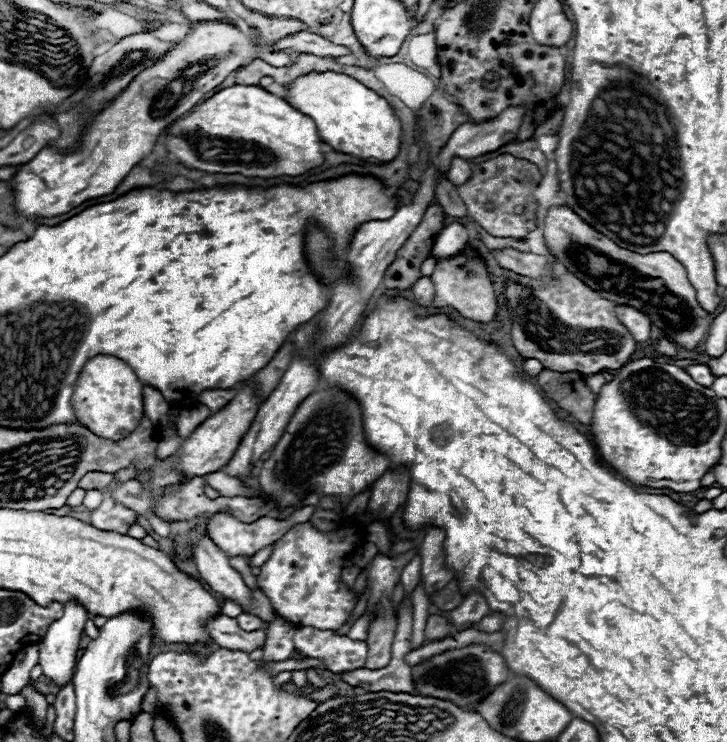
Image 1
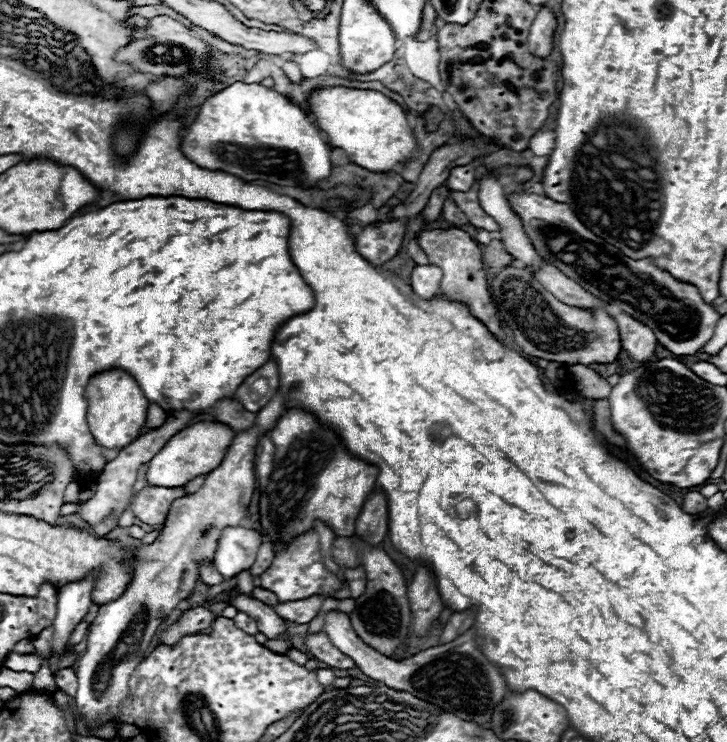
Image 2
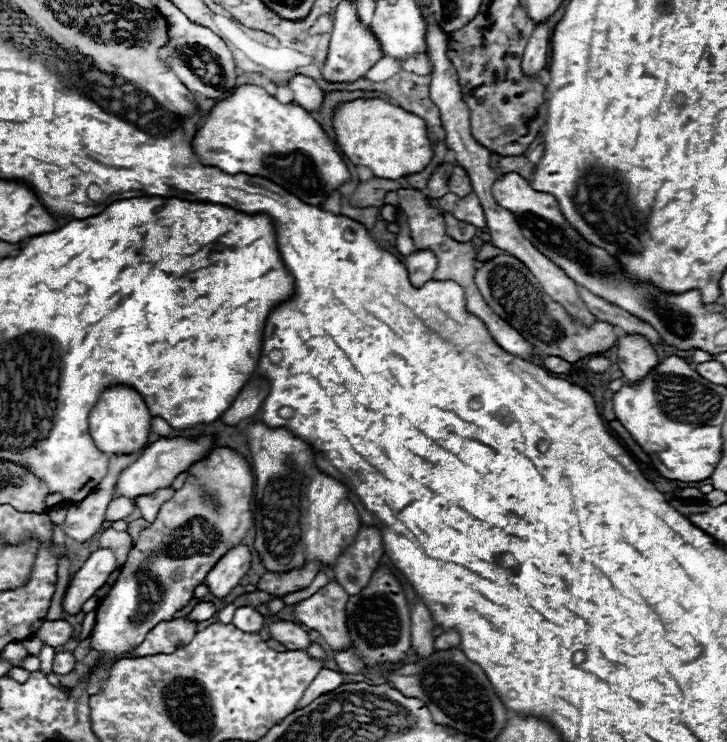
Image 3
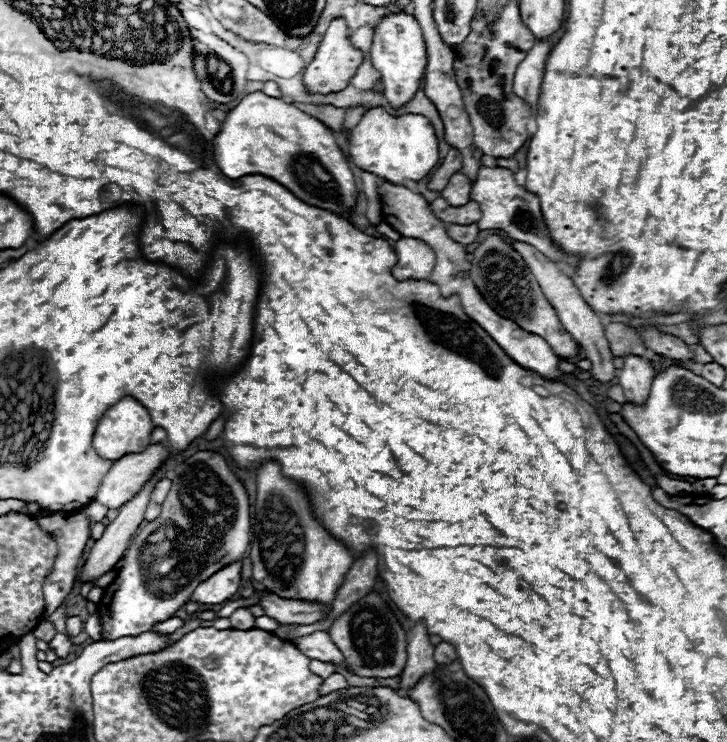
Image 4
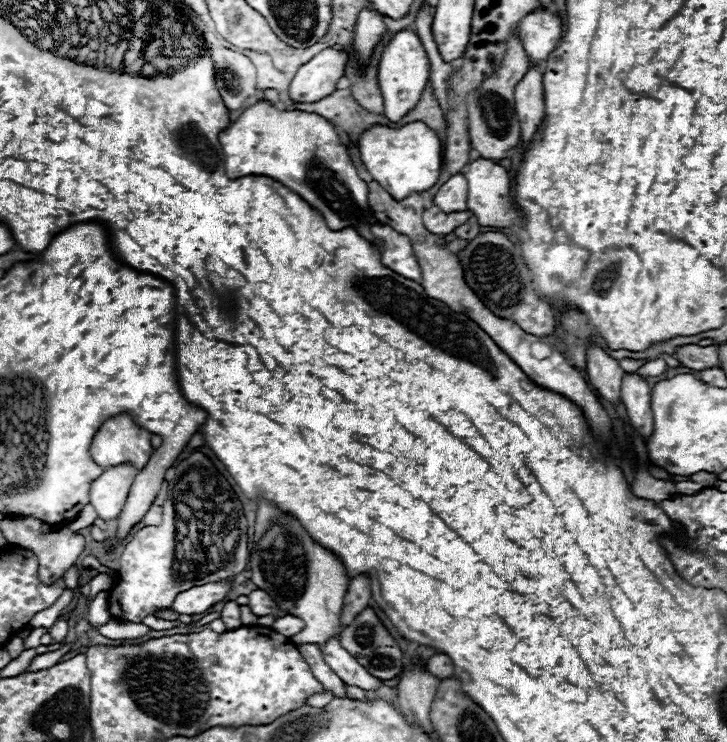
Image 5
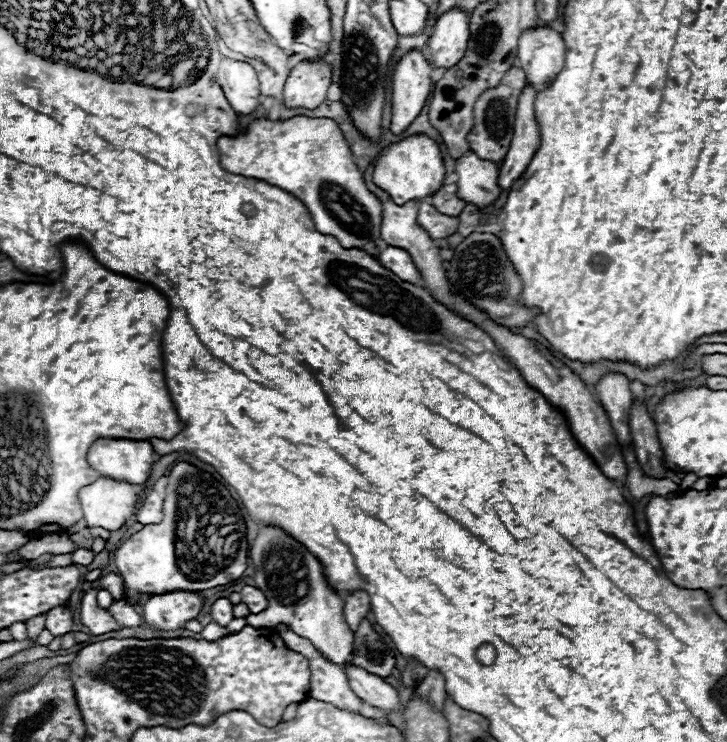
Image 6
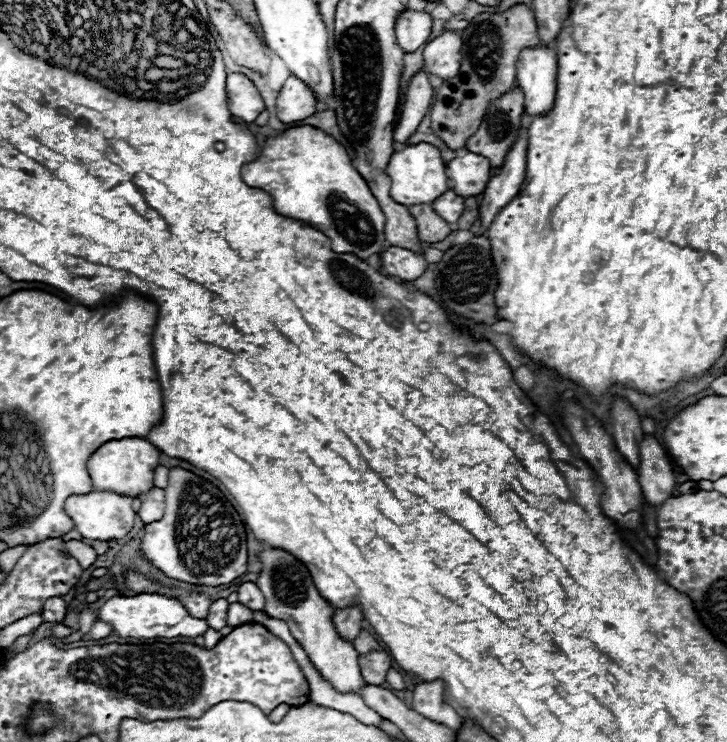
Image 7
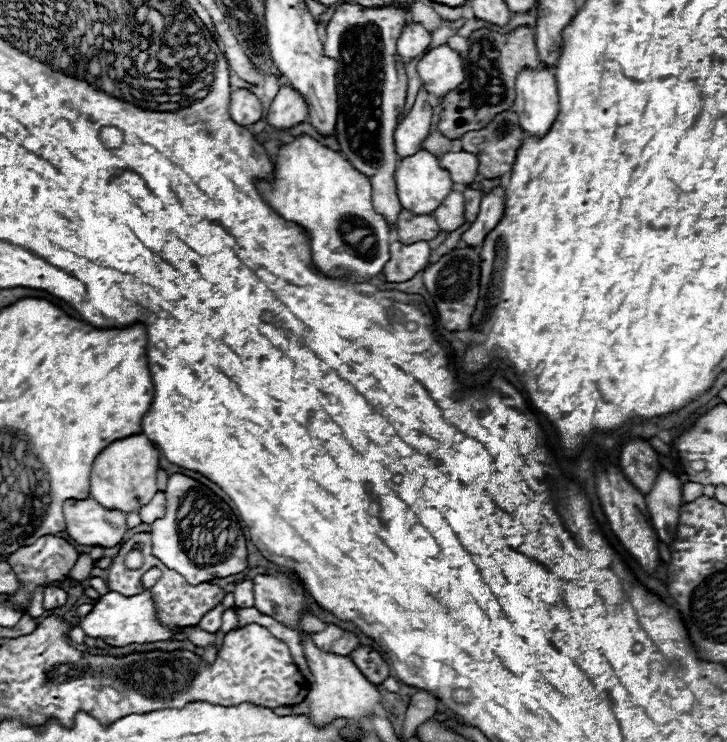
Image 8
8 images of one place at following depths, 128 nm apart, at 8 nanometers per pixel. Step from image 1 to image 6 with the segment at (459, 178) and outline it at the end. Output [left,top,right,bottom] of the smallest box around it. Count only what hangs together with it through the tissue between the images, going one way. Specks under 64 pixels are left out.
[432,184,466,216]

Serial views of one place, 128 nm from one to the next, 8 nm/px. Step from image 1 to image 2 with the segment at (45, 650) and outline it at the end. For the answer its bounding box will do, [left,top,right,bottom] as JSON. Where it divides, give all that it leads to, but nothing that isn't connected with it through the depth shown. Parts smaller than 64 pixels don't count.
[4,570,98,672]

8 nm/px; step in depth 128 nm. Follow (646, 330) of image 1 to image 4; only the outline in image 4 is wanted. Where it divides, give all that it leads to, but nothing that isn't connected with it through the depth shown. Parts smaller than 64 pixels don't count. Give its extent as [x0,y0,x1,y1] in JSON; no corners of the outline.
[618,356,654,404]

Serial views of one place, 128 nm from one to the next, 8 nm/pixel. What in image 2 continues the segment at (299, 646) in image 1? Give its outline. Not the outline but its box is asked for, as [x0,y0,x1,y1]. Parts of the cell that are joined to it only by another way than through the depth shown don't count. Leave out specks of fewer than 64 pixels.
[304,632,356,670]

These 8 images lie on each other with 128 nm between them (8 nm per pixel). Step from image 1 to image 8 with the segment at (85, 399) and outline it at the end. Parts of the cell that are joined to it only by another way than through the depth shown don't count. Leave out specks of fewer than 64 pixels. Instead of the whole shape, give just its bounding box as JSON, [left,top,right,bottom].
[90,434,160,514]

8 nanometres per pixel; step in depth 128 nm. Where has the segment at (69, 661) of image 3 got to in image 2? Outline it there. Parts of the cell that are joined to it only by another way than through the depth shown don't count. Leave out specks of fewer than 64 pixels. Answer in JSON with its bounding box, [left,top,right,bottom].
[56,668,76,696]

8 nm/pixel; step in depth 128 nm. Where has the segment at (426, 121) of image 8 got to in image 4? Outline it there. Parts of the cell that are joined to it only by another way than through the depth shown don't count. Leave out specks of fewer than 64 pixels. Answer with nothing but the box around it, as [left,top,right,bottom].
[368,12,428,110]

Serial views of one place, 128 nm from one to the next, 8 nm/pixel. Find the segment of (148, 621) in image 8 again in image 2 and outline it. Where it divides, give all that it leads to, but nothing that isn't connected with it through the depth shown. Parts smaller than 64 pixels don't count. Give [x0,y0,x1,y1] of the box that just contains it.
[214,528,264,578]

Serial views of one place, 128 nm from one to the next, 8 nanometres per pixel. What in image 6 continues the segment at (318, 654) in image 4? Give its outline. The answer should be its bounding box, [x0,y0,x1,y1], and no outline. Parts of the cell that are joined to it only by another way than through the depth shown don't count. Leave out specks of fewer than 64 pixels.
[344,664,402,712]

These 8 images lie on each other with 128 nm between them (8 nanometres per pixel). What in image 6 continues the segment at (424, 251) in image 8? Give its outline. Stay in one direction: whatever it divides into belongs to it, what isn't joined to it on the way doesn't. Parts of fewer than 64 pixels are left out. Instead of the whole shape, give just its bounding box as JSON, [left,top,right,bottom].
[378,246,422,284]

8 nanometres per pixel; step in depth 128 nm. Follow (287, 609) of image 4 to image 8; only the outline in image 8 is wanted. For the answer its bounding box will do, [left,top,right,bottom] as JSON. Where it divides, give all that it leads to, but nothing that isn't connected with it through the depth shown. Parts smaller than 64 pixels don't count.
[234,580,254,608]

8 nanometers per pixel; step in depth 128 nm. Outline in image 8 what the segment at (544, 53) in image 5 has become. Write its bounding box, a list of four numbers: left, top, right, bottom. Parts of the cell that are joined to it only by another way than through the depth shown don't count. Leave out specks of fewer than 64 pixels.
[516,64,558,136]

